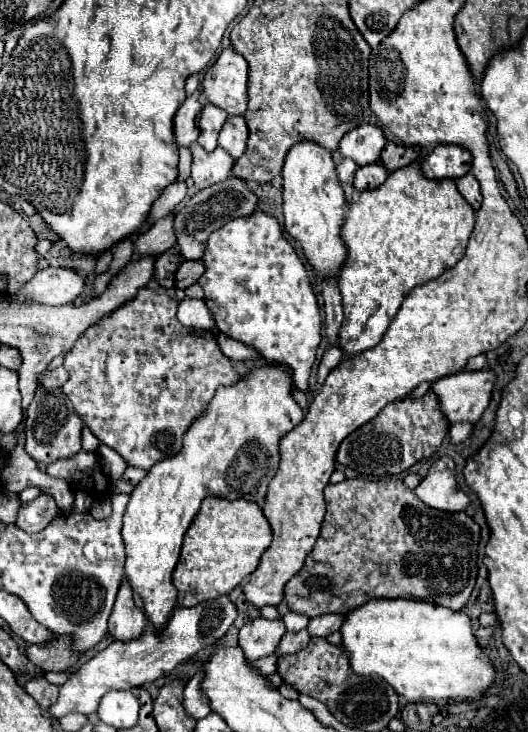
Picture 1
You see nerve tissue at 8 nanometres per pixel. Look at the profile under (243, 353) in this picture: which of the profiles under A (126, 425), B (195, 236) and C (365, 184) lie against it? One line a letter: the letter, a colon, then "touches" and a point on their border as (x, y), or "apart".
A: touches (220, 349)
B: apart
C: apart

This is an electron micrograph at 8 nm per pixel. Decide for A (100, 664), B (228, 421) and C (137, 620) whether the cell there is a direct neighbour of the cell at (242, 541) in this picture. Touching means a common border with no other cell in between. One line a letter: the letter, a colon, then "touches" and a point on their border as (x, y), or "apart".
A: touches (202, 601)
B: touches (189, 526)
C: apart

